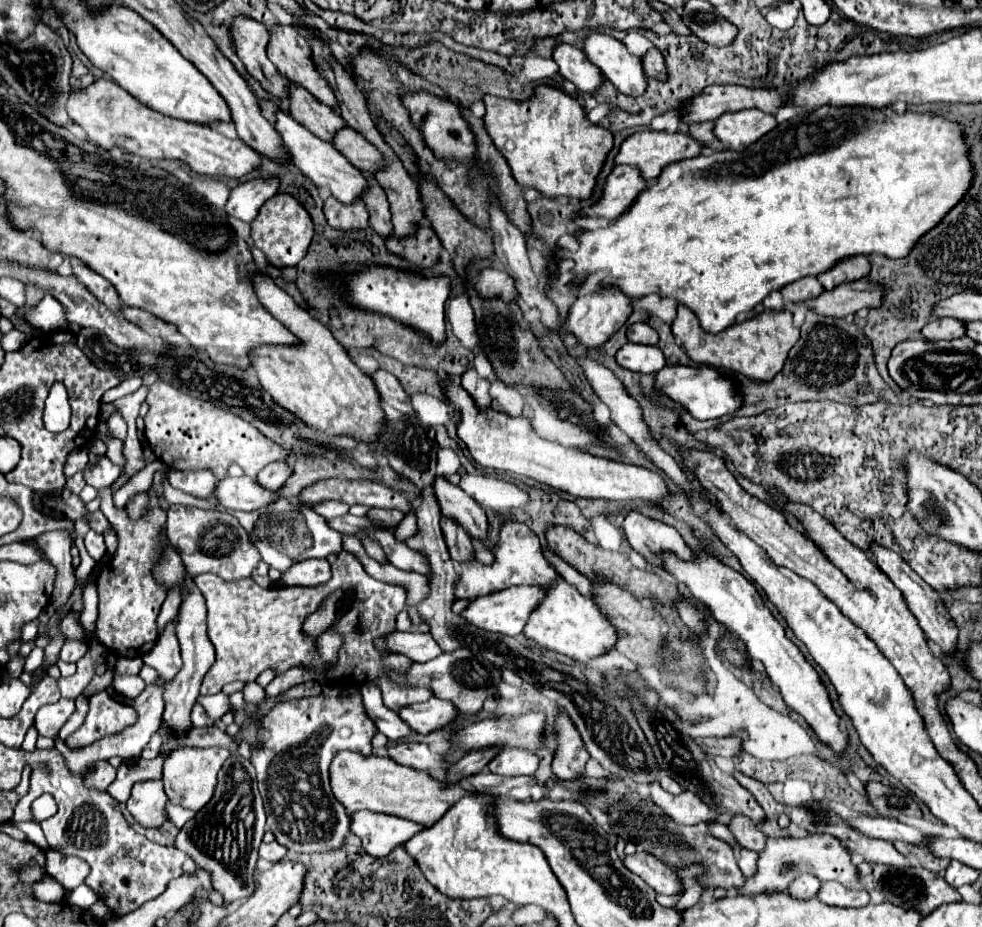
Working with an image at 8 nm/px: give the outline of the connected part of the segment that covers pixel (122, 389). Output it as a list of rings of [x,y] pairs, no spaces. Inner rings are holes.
[[[134,376],[134,378],[128,378],[128,380],[120,382],[118,386],[110,388],[108,392],[104,392],[102,400],[104,400],[104,402],[114,402],[116,398],[120,398],[120,396],[126,396],[126,394],[130,394],[130,392],[138,390],[140,386],[142,386],[142,378],[140,378],[140,376]]]

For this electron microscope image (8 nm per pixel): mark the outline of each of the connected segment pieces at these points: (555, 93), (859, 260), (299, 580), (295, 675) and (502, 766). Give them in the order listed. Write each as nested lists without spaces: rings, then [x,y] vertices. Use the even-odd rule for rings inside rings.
[[[538,84],[528,100],[486,94],[484,126],[498,152],[508,160],[520,186],[532,186],[544,196],[560,194],[586,200],[612,148],[612,132],[588,122],[584,108],[558,86]]]
[[[852,256],[850,260],[842,260],[842,264],[836,264],[836,268],[830,268],[830,272],[822,272],[822,276],[818,276],[818,280],[826,290],[832,290],[838,284],[860,280],[868,272],[870,272],[868,258],[866,256]]]
[[[326,558],[322,560],[302,560],[298,564],[294,564],[290,570],[284,572],[282,582],[286,586],[318,586],[326,580],[330,580],[332,570],[330,570],[330,562]]]
[[[324,632],[318,636],[316,644],[318,644],[320,656],[326,660],[326,664],[322,668],[312,670],[308,670],[305,666],[290,668],[284,674],[276,676],[265,687],[265,693],[270,696],[280,695],[292,686],[313,681],[320,683],[322,694],[318,698],[300,698],[300,700],[288,700],[288,702],[276,704],[262,720],[264,732],[260,734],[260,740],[264,742],[264,748],[254,750],[252,760],[250,760],[256,768],[258,790],[264,798],[264,808],[266,808],[266,816],[268,816],[266,828],[270,828],[274,832],[276,840],[282,846],[286,846],[294,852],[330,852],[330,850],[342,848],[346,836],[350,834],[350,814],[346,814],[346,808],[342,808],[342,804],[338,804],[338,800],[334,800],[334,796],[332,796],[330,764],[332,764],[332,758],[342,750],[352,750],[362,756],[370,756],[372,754],[370,740],[378,732],[378,728],[374,728],[374,722],[370,720],[370,716],[366,716],[366,710],[362,708],[360,692],[340,698],[338,696],[340,690],[326,684],[326,670],[328,671],[334,666],[336,652],[342,646],[342,636],[334,634],[334,632]]]
[[[504,748],[490,762],[490,772],[500,776],[530,776],[538,768],[538,758],[522,748]]]

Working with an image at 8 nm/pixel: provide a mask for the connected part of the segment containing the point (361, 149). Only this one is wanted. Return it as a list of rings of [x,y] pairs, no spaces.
[[[348,126],[342,128],[338,136],[334,136],[332,144],[350,160],[350,164],[360,168],[362,172],[376,172],[378,168],[382,168],[382,154]]]

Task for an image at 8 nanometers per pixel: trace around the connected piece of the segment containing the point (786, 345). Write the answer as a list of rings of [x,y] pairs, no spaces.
[[[678,306],[678,316],[672,322],[672,334],[684,344],[686,354],[692,362],[738,372],[760,382],[770,382],[782,370],[790,348],[798,340],[798,330],[792,326],[792,312],[788,310],[762,312],[750,320],[726,328],[720,334],[708,334],[698,324],[694,312],[690,312],[686,306]]]

